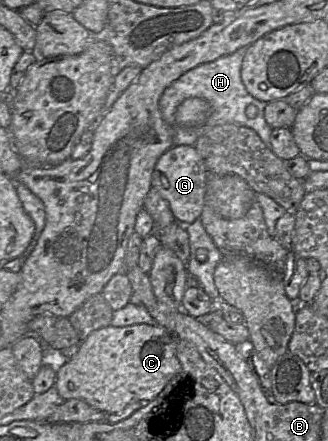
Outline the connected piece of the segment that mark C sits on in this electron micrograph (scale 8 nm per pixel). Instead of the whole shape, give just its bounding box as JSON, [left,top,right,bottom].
[55,324,182,414]

